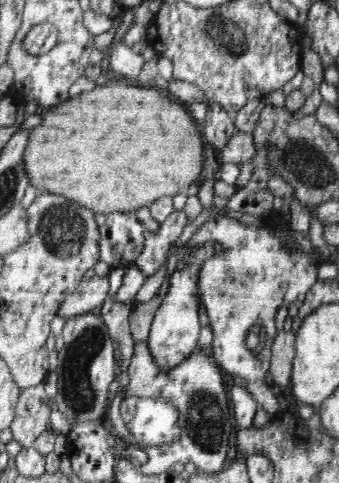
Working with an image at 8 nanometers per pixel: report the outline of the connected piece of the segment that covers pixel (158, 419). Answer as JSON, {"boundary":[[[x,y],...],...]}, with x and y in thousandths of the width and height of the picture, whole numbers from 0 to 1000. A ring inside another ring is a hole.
{"boundary":[[[372,818],[351,849],[410,923],[490,921],[534,903],[528,847],[504,826]]]}

